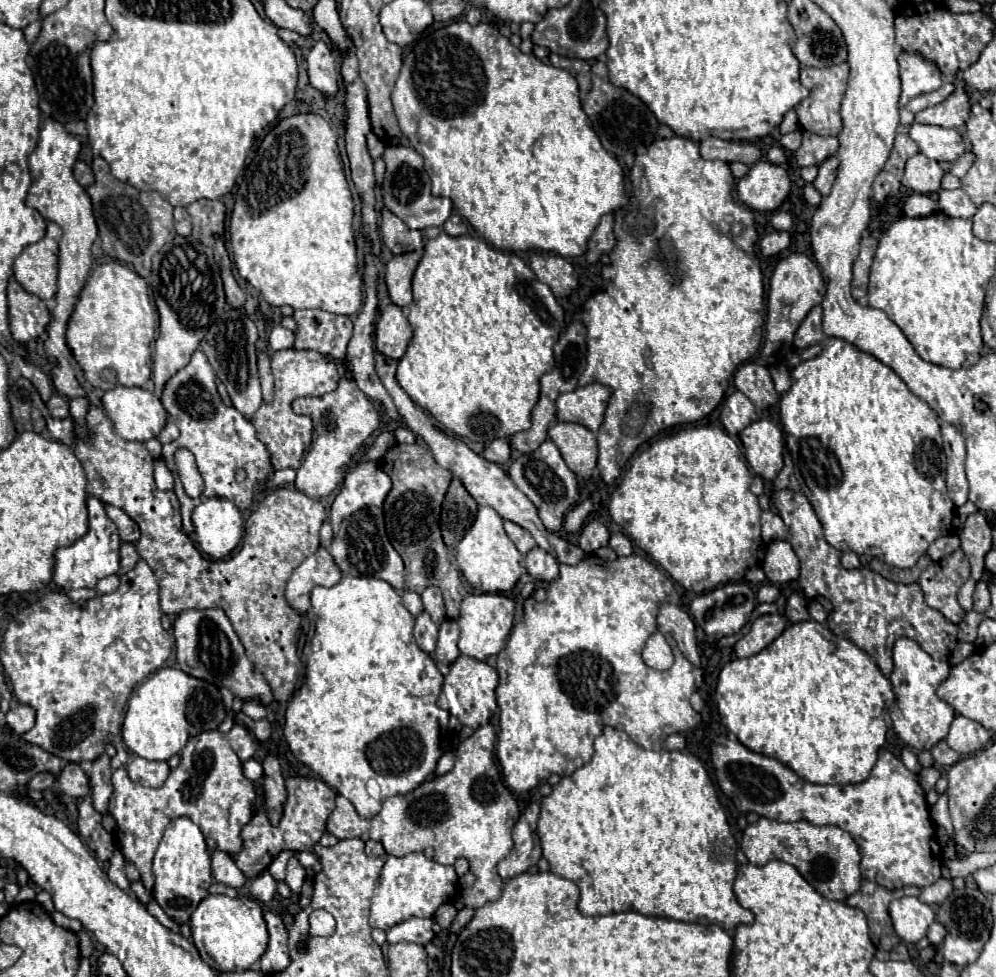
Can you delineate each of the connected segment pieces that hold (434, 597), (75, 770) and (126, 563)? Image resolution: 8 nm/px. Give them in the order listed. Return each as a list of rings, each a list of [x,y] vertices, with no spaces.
[[[430,585],[428,589],[424,589],[422,593],[422,603],[424,603],[424,609],[430,613],[432,621],[436,625],[440,625],[444,619],[446,619],[446,613],[444,613],[444,599],[442,599],[442,593],[438,587]]]
[[[68,763],[58,775],[60,789],[70,797],[84,797],[90,793],[90,781],[78,763]]]
[[[122,543],[122,547],[120,547],[120,567],[124,571],[130,571],[138,563],[138,559],[140,559],[140,555],[138,555],[136,547],[132,543]]]

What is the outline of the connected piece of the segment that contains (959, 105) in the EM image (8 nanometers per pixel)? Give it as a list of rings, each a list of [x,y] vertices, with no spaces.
[[[960,81],[958,89],[946,101],[916,113],[914,121],[916,123],[926,123],[926,125],[962,129],[968,115],[970,115],[970,103],[968,103],[968,95],[964,91],[964,81]]]

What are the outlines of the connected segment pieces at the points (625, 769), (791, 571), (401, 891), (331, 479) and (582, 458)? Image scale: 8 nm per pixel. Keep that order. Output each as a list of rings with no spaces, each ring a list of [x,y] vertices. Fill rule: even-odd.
[[[604,725],[604,731],[602,735],[594,741],[594,757],[590,763],[586,763],[582,769],[578,769],[576,773],[568,775],[568,777],[562,777],[552,793],[548,797],[542,799],[540,803],[540,819],[538,819],[538,837],[540,837],[540,845],[542,845],[542,855],[546,857],[546,861],[550,863],[550,871],[564,877],[564,879],[570,879],[578,885],[580,889],[580,901],[578,901],[578,911],[582,915],[610,915],[612,911],[614,913],[620,913],[624,909],[636,909],[638,913],[644,913],[644,915],[652,915],[652,917],[670,917],[670,919],[676,919],[676,921],[688,921],[688,923],[718,923],[722,929],[726,931],[732,931],[734,927],[738,925],[752,925],[754,923],[754,915],[748,911],[748,909],[742,909],[736,901],[736,895],[732,891],[732,885],[734,885],[734,877],[736,877],[736,839],[730,831],[730,825],[726,821],[726,813],[718,801],[718,795],[716,795],[716,789],[708,777],[708,773],[700,763],[698,757],[694,755],[688,755],[688,753],[682,753],[682,751],[648,751],[648,749],[642,749],[638,747],[624,731],[616,729],[616,727],[610,727],[610,725]]]
[[[774,541],[767,546],[762,569],[772,583],[786,583],[798,577],[798,561],[788,541]]]
[[[412,853],[408,857],[388,857],[372,897],[370,927],[386,931],[410,917],[434,917],[436,909],[444,901],[448,903],[456,897],[456,891],[458,891],[458,875],[452,865],[440,865],[428,861],[422,853]]]
[[[328,355],[326,359],[338,367],[338,373],[340,373],[338,387],[332,393],[326,393],[320,397],[302,397],[292,403],[292,409],[296,413],[308,415],[314,423],[312,443],[304,455],[304,461],[294,481],[296,489],[306,493],[308,497],[324,497],[332,493],[344,481],[346,465],[354,459],[362,443],[378,427],[378,411],[372,407],[368,397],[358,389],[354,379],[346,377],[346,371],[352,371],[352,365],[348,365],[348,359],[332,359]]]
[[[554,423],[548,429],[548,437],[560,449],[566,465],[580,477],[588,479],[596,467],[596,437],[590,429],[578,423]]]

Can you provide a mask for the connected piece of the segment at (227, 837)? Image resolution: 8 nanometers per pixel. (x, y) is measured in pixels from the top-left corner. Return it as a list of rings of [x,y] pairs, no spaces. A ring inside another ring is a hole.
[[[204,731],[190,737],[180,753],[180,765],[170,771],[162,787],[148,789],[130,781],[124,767],[114,771],[112,785],[114,793],[110,797],[108,813],[118,823],[118,847],[122,855],[138,867],[146,889],[152,889],[154,885],[152,857],[162,839],[164,827],[172,819],[192,819],[202,829],[210,851],[220,849],[236,853],[236,849],[240,849],[240,829],[250,821],[256,797],[254,783],[242,775],[242,761],[220,731]]]

